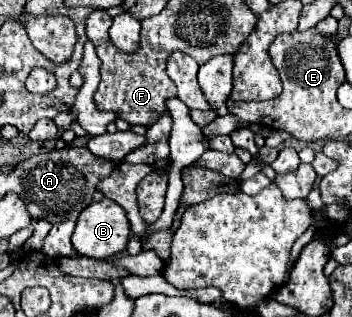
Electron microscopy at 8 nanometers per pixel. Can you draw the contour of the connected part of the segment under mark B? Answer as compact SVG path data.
M103 198L101 202L89 204L79 214L71 242L73 242L73 248L81 256L89 256L89 258L97 258L97 260L107 260L109 256L115 256L115 254L119 254L119 252L123 252L127 248L129 236L131 236L131 228L129 228L129 220L127 220L123 208L119 204L115 204L113 200Z

